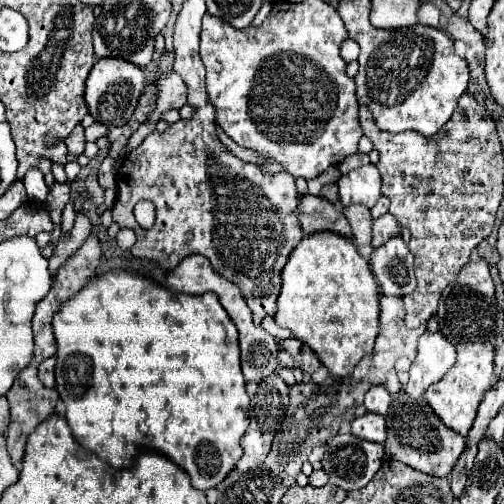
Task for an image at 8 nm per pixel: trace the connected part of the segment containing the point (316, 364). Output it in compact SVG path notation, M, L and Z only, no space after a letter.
M303 345L303 353L301 353L301 363L299 363L299 367L305 371L305 373L315 373L319 367L321 367L321 361L319 361L319 357L307 347L307 345Z

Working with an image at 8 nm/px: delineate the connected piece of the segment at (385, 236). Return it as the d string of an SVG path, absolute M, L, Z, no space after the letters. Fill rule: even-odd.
M391 213L373 219L373 247L381 247L385 241L397 235L401 235L401 225L397 225L397 219Z

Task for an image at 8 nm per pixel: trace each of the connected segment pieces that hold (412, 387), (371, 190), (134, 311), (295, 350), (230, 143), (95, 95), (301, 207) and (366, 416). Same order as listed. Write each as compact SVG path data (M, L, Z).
M423 333L419 339L419 355L409 369L405 395L409 401L419 401L425 389L437 383L455 363L455 345L441 333Z
M363 165L359 169L353 169L347 175L341 175L337 181L339 185L339 195L341 195L341 205L349 207L353 203L373 207L375 201L383 195L381 193L381 175L375 165Z
M125 269L109 271L105 275L93 277L93 281L85 281L85 285L69 301L61 303L59 311L53 315L51 327L53 327L53 335L55 335L55 341L57 341L57 365L55 365L57 387L55 389L59 391L61 399L67 405L65 419L67 419L67 423L73 431L73 437L79 445L83 445L85 449L89 449L97 457L109 461L117 469L127 469L131 465L133 457L141 449L157 451L157 453L169 457L179 467L183 467L191 477L191 485L195 489L201 489L201 491L205 491L209 487L215 487L235 467L235 463L241 459L243 449L239 445L239 439L243 437L243 433L249 425L249 415L247 415L249 397L247 397L247 391L245 391L245 377L243 377L241 365L239 365L237 329L235 329L233 321L229 319L229 315L225 313L225 309L221 307L215 293L207 293L207 295L171 293L167 287L155 285L149 277L143 277L139 273L125 271Z
M289 337L289 339L278 340L277 345L285 351L289 351L291 356L297 357L301 353L303 343L299 339L295 339L295 337Z
M216 125L216 132L219 140L238 158L246 163L258 163L260 158L254 151L238 146L227 134Z
M107 57L107 59L99 59L93 65L93 69L87 77L85 101L87 101L89 113L93 115L95 121L99 121L107 127L121 127L133 115L143 89L145 89L145 75L137 65L133 65L129 61Z
M317 195L299 197L297 213L305 235L311 235L315 231L335 231L339 235L351 237L351 229L349 223L345 221L341 207L333 205L325 197L317 197Z
M363 413L351 421L351 433L367 441L385 441L385 417L377 413Z

